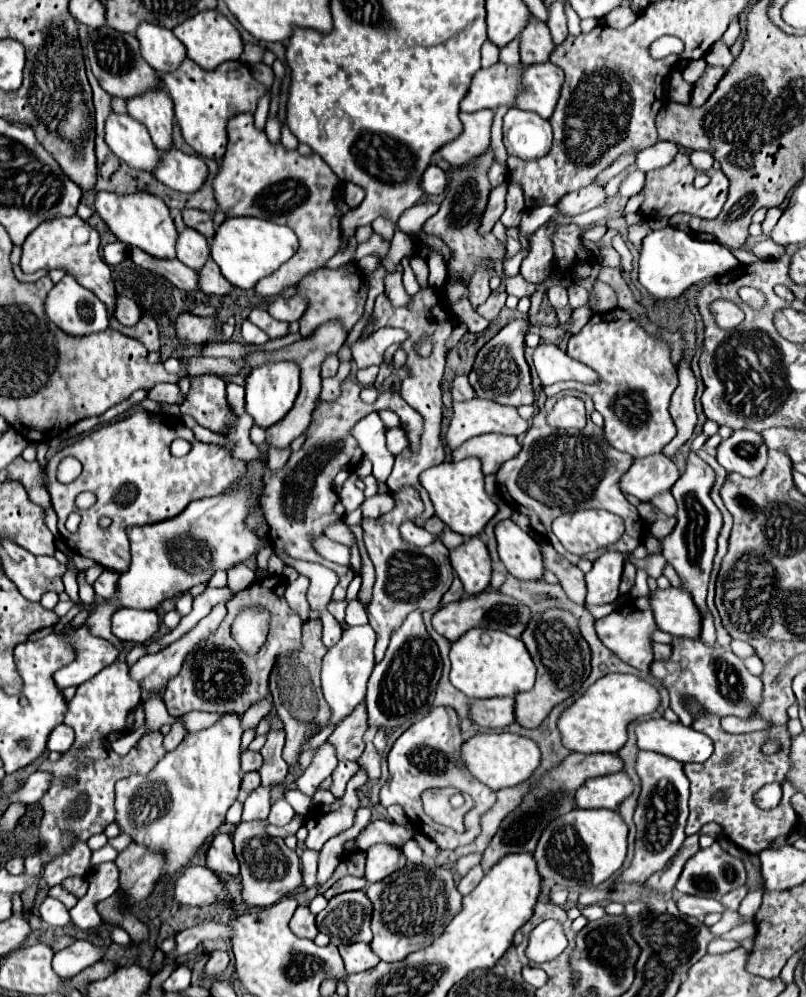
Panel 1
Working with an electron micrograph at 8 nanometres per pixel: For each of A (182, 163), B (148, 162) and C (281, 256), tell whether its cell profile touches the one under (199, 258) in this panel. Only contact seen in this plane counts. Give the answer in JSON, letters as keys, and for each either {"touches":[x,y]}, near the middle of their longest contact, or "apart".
{"A":"apart","B":"apart","C":{"touches":[208,250]}}

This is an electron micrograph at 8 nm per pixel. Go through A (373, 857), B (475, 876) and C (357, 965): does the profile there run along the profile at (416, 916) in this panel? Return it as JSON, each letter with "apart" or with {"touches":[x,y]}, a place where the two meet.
{"A":{"touches":[388,875]},"B":{"touches":[457,889]},"C":{"touches":[374,953]}}

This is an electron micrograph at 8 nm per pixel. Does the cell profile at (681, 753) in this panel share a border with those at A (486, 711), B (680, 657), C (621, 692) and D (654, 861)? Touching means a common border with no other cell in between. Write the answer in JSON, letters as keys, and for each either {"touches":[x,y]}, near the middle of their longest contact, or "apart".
{"A":"apart","B":{"touches":[684,724]},"C":{"touches":[644,717]},"D":{"touches":[662,753]}}

